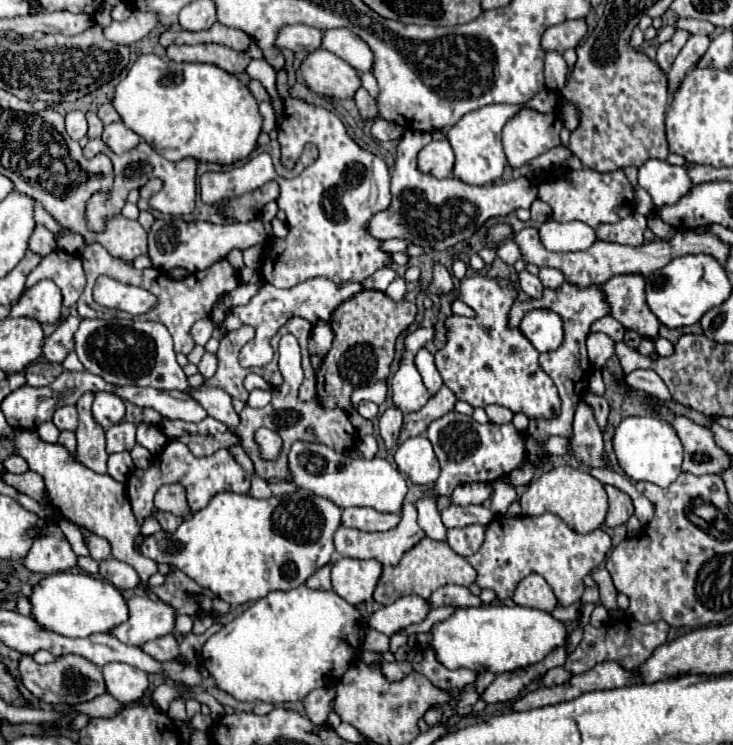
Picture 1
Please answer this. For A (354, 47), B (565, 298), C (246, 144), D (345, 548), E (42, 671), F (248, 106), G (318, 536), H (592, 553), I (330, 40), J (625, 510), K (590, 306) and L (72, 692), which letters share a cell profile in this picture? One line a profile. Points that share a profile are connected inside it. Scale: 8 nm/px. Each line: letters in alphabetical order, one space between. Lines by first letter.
A I
B K
C F
D
E L
G
H
J

